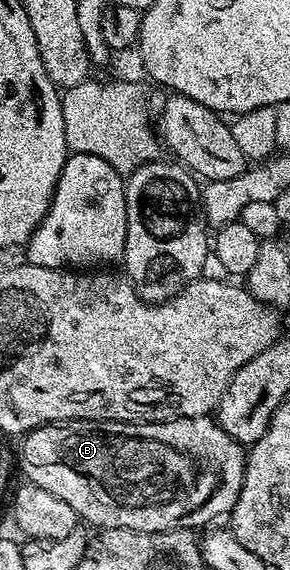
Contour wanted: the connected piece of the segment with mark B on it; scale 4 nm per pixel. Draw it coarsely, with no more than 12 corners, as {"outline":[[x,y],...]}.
{"outline":[[211,416],[49,422],[23,478],[105,530],[230,515],[246,449]]}

